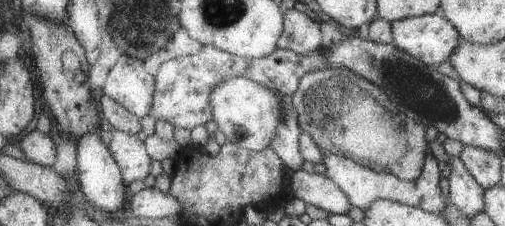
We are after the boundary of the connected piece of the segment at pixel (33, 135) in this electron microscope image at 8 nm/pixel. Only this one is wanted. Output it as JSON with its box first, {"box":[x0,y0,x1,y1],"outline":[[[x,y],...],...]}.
{"box":[17,129,59,167],"outline":[[[35,129],[25,135],[17,144],[30,162],[51,167],[57,163],[59,151],[57,151],[57,145],[51,139],[51,135]]]}

